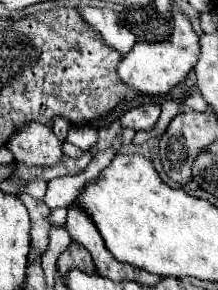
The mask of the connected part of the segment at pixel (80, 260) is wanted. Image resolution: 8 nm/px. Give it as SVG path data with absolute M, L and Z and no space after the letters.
M71 242L71 246L57 260L59 274L67 274L71 268L85 270L87 274L93 274L95 272L95 264L91 260L91 254L83 246L79 246L75 242Z

